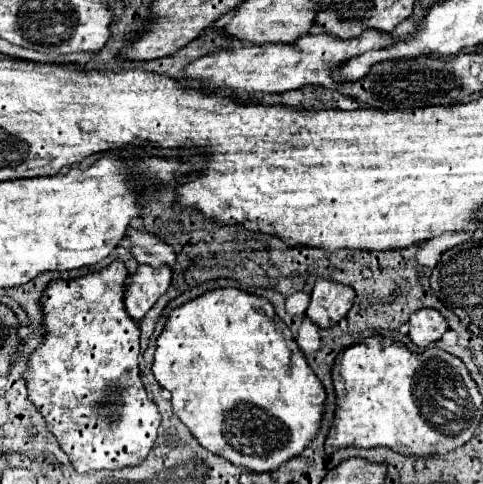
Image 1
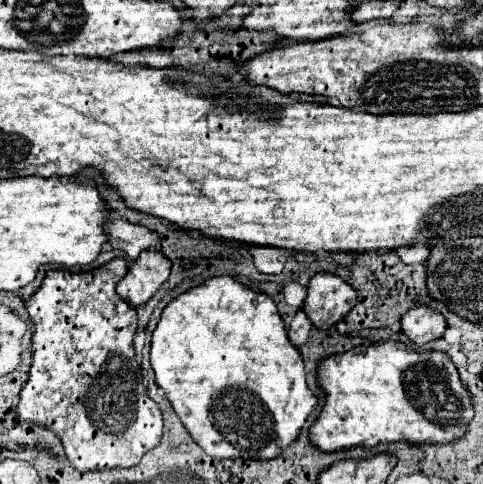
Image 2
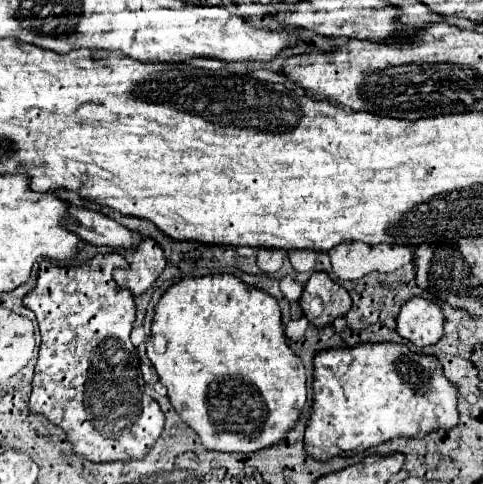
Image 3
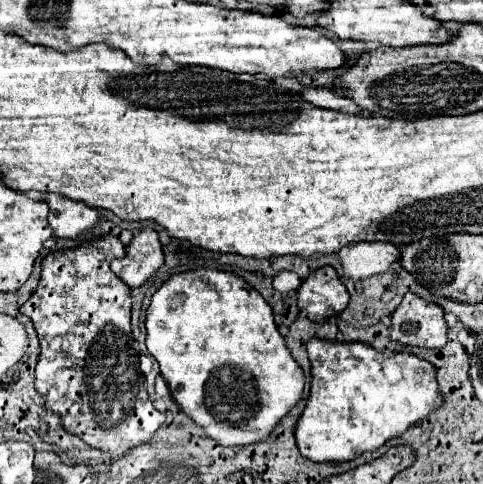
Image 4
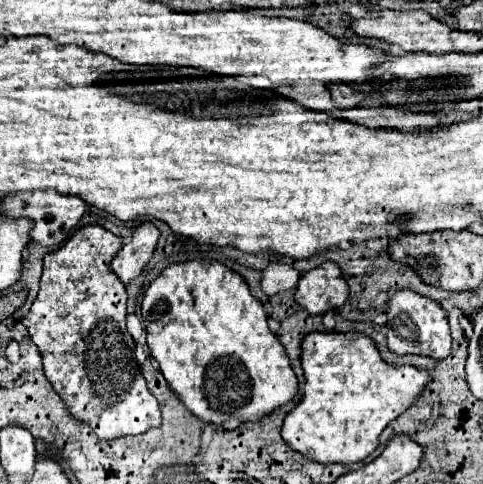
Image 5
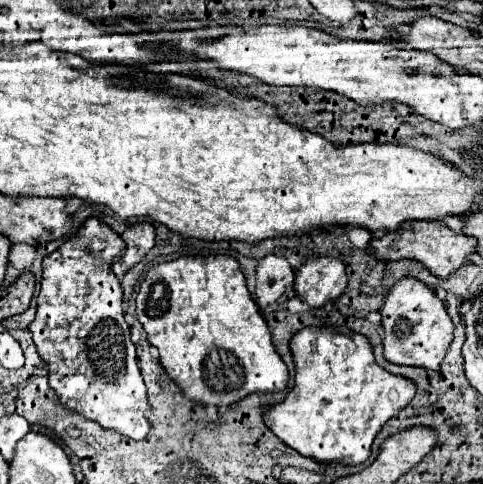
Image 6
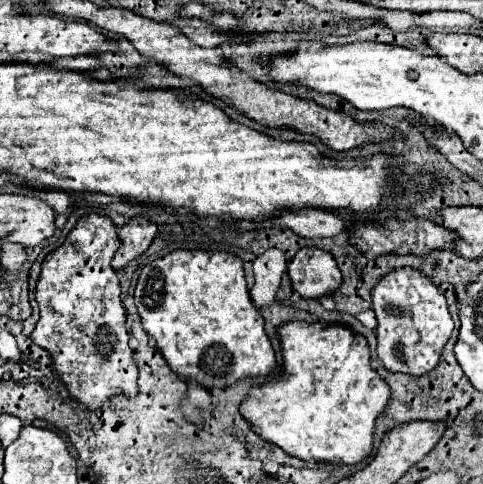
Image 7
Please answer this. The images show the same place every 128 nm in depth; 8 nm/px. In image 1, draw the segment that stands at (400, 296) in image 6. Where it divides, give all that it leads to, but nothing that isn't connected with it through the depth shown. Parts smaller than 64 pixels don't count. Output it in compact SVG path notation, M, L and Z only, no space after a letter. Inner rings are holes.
M432 308L414 312L408 320L408 326L410 326L410 332L408 332L410 340L420 348L426 348L428 344L440 340L442 334L448 330L446 318Z

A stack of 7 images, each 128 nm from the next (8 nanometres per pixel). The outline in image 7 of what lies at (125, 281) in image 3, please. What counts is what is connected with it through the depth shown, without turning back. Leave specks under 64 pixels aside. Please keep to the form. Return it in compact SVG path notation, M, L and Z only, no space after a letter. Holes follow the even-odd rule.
M136 216L128 224L124 224L118 230L120 248L116 250L116 254L112 258L112 268L120 270L126 262L144 254L148 250L150 242L154 240L154 236L156 236L156 224L144 216Z

